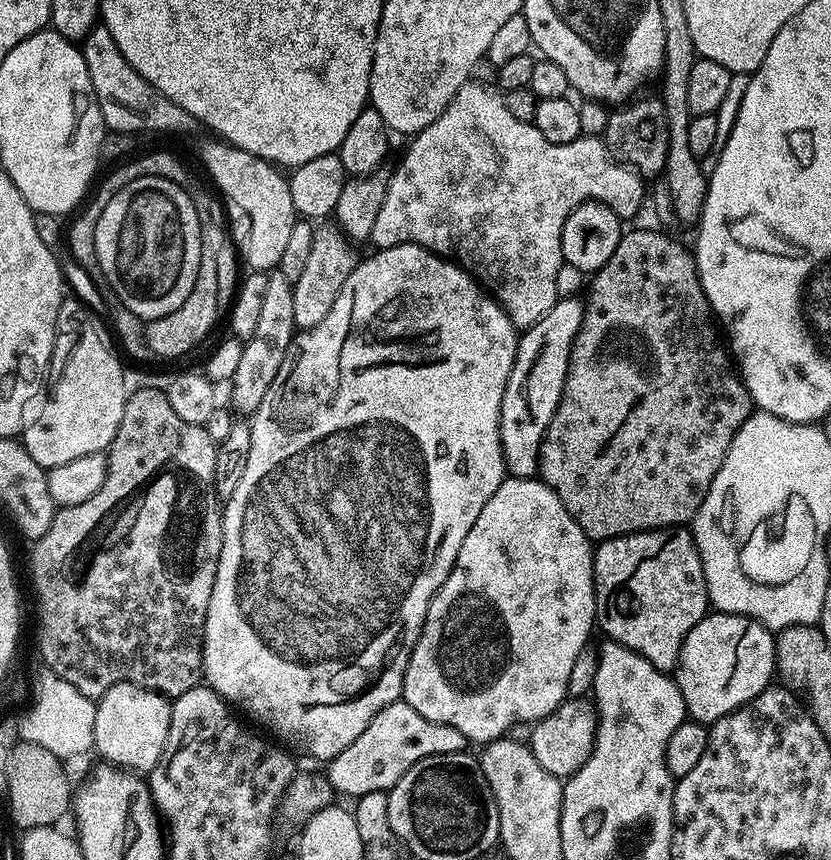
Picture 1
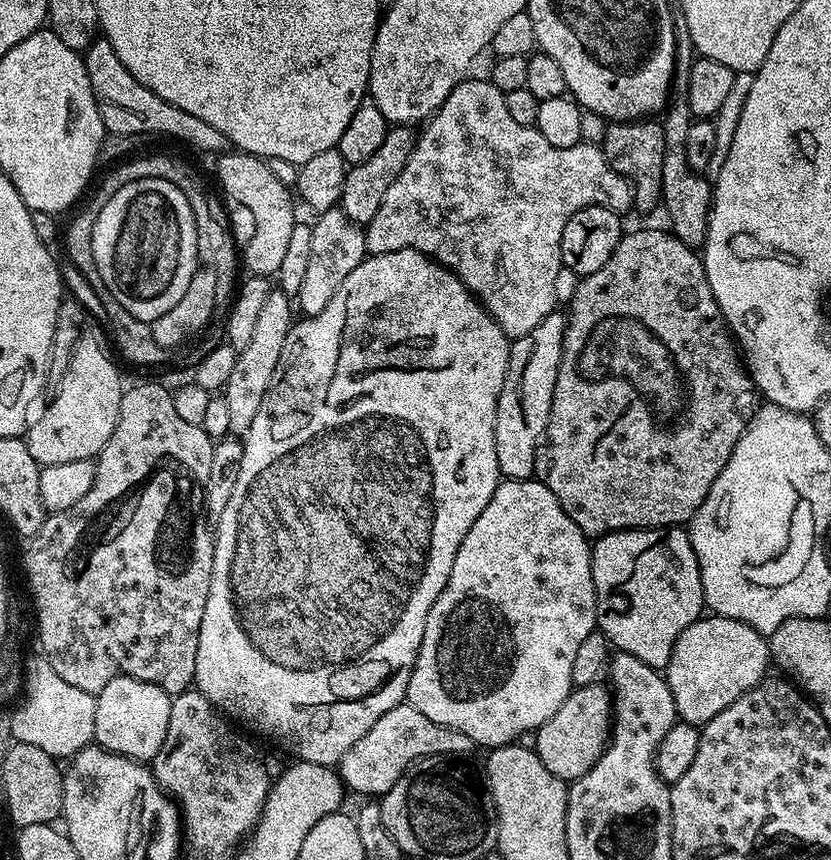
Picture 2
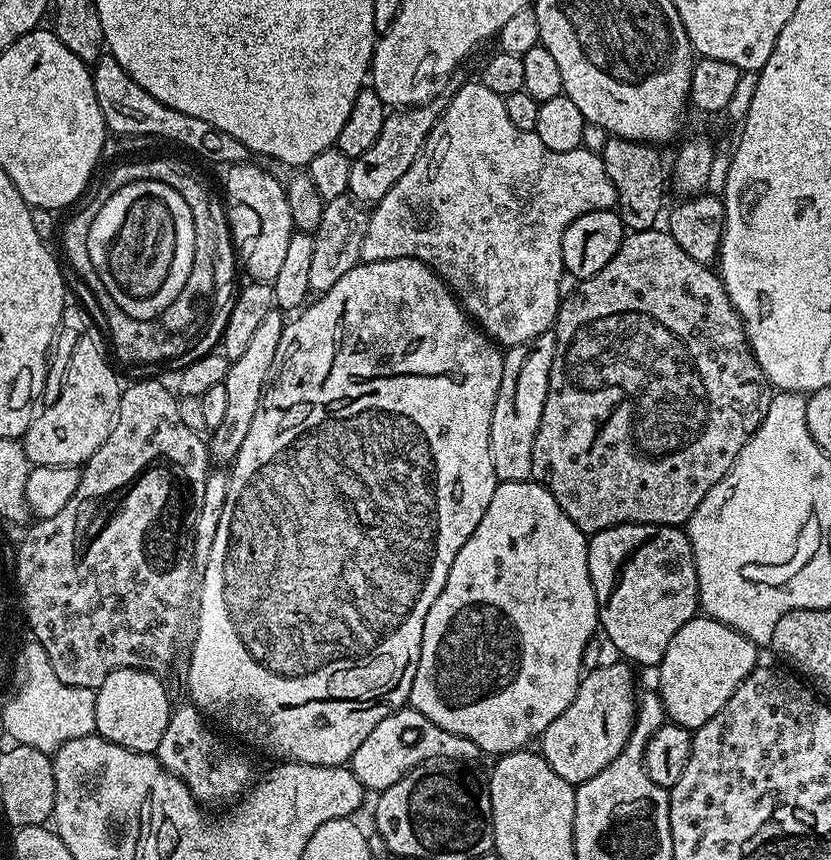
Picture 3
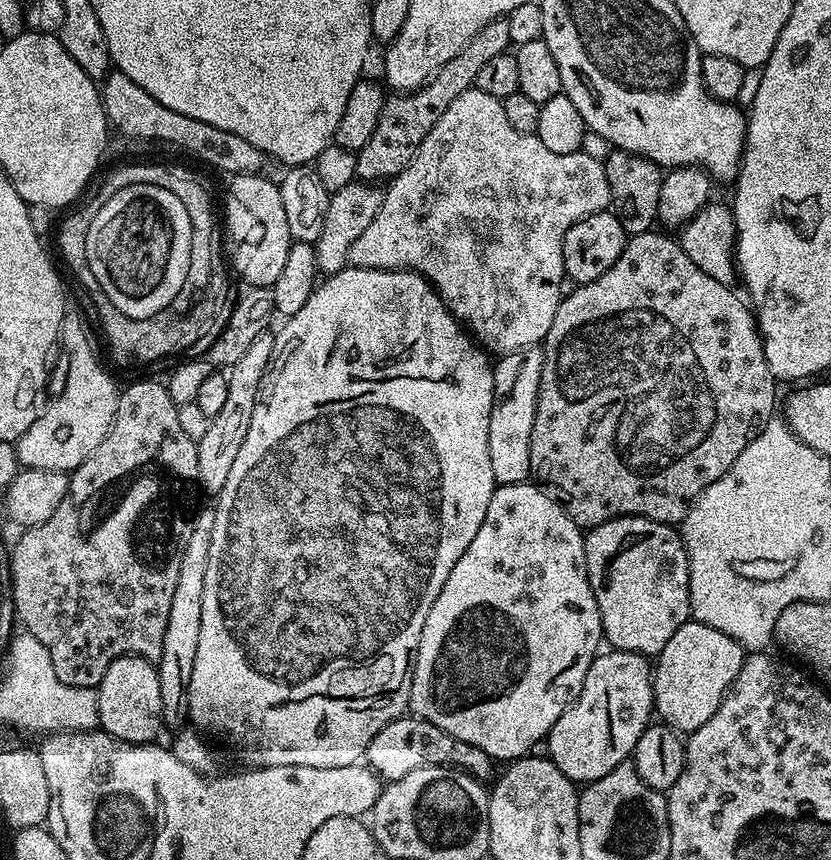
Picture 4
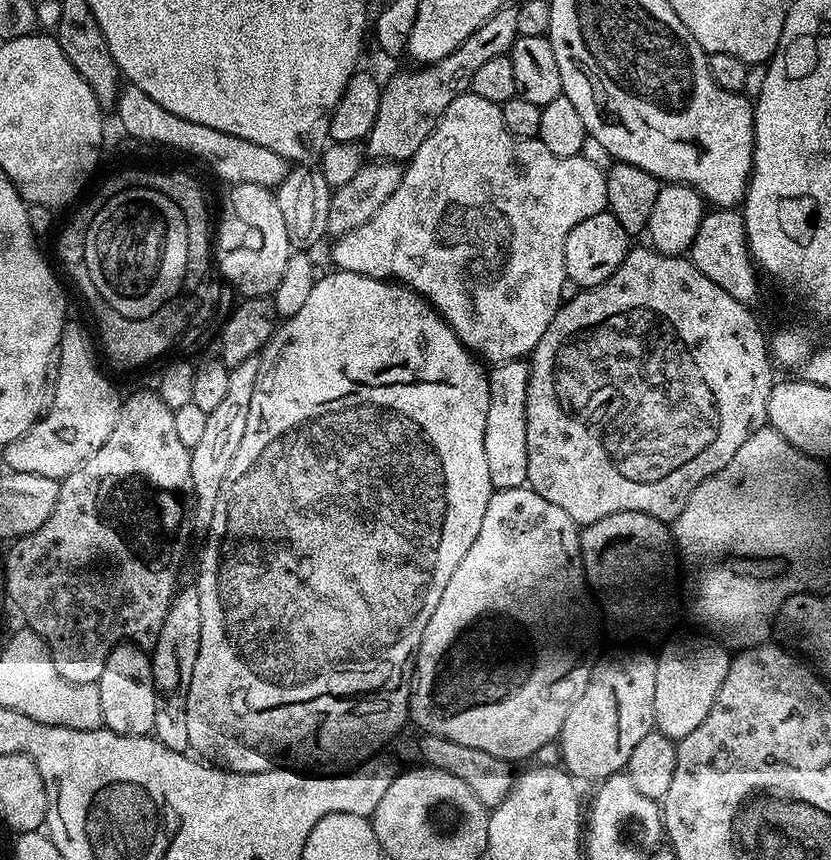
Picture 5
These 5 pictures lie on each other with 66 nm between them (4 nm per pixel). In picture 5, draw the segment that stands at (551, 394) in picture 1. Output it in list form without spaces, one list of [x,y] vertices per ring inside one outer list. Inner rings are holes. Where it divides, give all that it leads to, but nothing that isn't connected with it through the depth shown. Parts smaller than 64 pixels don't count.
[[[527,359],[507,360],[488,372],[489,406],[486,410],[486,463],[493,489],[522,488],[528,483],[526,474],[526,386]]]

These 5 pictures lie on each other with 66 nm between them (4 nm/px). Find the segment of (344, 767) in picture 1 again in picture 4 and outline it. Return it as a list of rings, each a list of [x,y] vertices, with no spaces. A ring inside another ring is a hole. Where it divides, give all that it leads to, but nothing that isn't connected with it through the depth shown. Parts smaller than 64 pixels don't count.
[[[411,714],[391,720],[385,728],[378,730],[378,734],[374,734],[366,753],[366,763],[384,782],[402,778],[410,774],[410,770],[439,764],[443,768],[458,768],[461,772],[468,772],[481,782],[491,781],[494,776],[492,757],[478,750],[478,746],[470,746],[470,742],[462,742],[462,738],[454,738],[446,734],[446,730],[438,730],[438,726]]]

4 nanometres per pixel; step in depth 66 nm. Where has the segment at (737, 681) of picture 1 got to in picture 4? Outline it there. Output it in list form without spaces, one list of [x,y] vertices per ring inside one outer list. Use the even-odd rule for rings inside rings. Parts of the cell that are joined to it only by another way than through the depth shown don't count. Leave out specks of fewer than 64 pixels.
[[[689,619],[655,657],[652,674],[655,715],[681,734],[698,730],[698,726],[718,710],[726,690],[744,665],[745,655],[745,648],[734,638],[722,634],[722,630],[714,630],[714,626]]]

